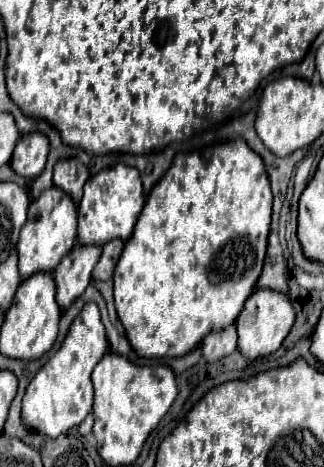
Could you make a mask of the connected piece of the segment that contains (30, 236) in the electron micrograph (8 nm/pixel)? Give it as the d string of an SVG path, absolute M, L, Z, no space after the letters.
M52 186L40 194L40 198L32 200L28 208L28 222L24 224L18 240L18 270L22 280L30 278L36 272L52 272L56 264L70 252L76 242L76 226L78 214L74 200L60 188Z

